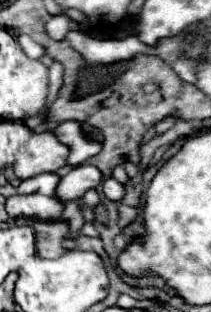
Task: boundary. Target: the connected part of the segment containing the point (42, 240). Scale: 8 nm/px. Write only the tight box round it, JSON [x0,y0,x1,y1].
[16,219,68,257]

